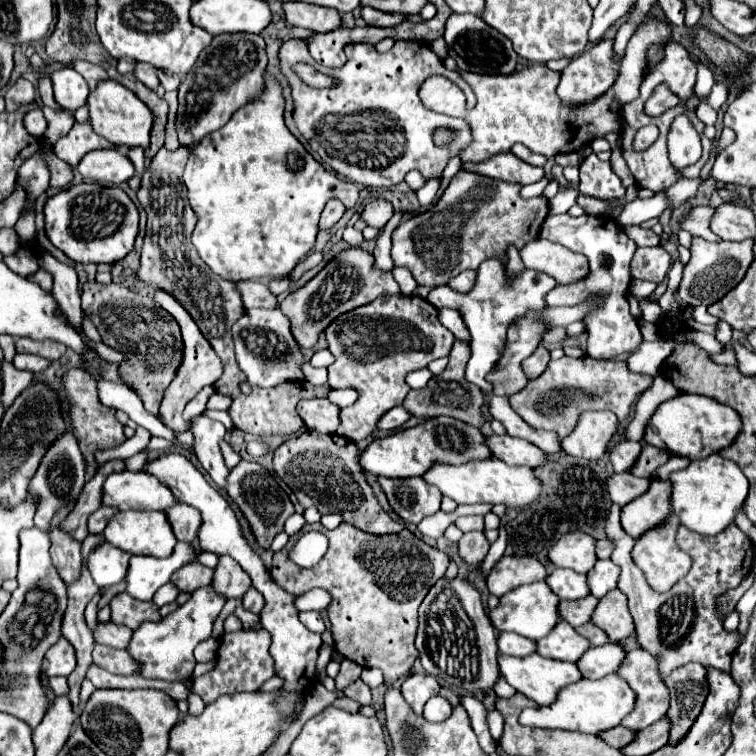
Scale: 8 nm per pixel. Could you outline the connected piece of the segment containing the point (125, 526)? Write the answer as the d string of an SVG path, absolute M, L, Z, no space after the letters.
M119 512L107 524L103 536L129 554L147 552L145 556L155 558L168 557L177 544L165 512Z

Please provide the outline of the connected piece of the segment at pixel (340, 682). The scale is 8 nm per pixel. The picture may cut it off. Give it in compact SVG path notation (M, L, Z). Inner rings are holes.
M343 660L343 662L341 662L341 670L339 670L337 678L335 678L337 688L343 690L349 682L357 680L357 678L361 676L361 670L363 670L363 668L361 668L359 664L353 664L353 660Z

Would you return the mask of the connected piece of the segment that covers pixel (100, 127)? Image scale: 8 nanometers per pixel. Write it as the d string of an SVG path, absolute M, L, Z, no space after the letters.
M115 80L99 82L97 90L89 94L87 106L89 106L89 122L99 136L107 138L115 146L127 146L127 148L139 146L143 150L149 148L153 116L149 108L131 90L127 90L125 86L121 86Z

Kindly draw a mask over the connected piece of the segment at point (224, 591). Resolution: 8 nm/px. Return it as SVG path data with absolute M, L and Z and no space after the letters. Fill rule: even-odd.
M219 556L213 588L223 598L243 598L245 592L251 588L251 580L249 580L249 574L243 568L239 568L239 564L233 558Z

